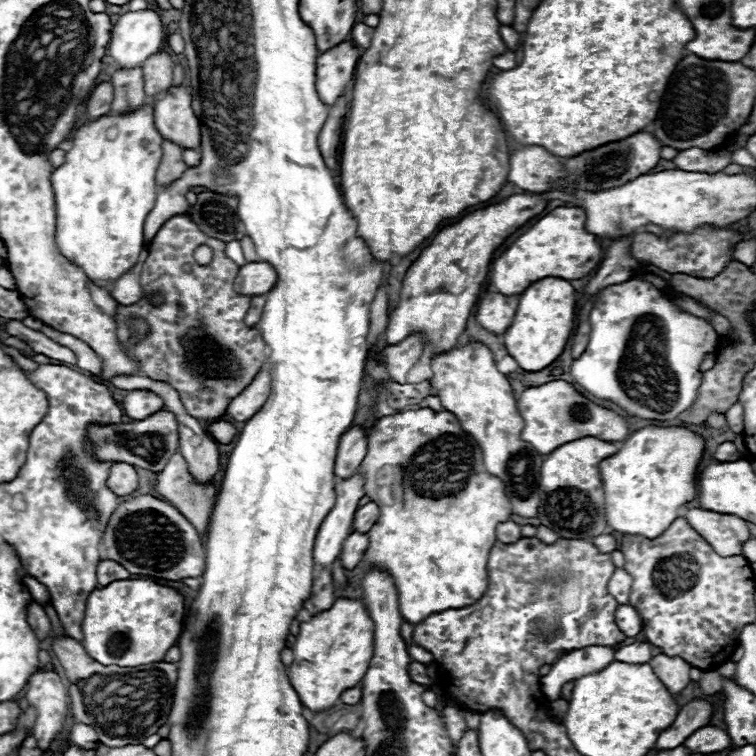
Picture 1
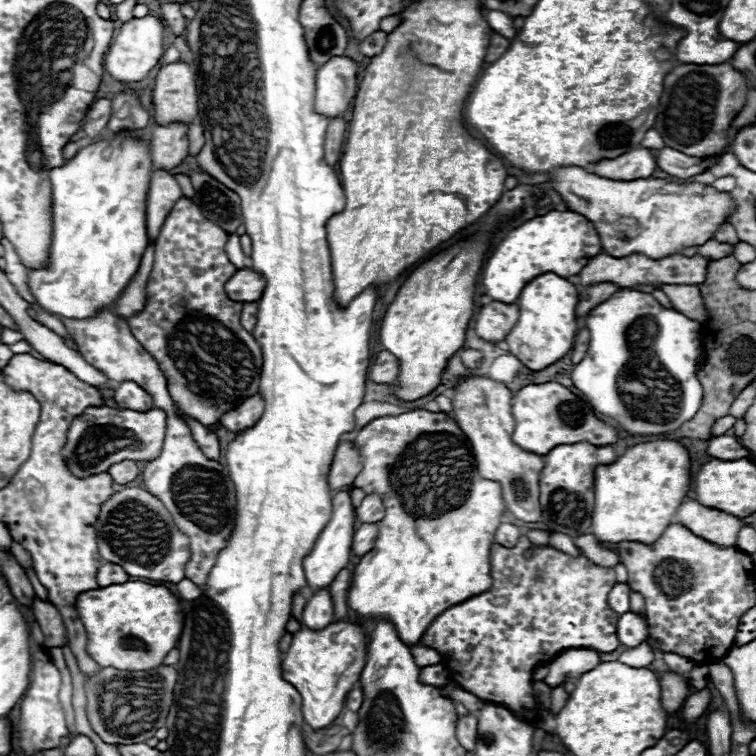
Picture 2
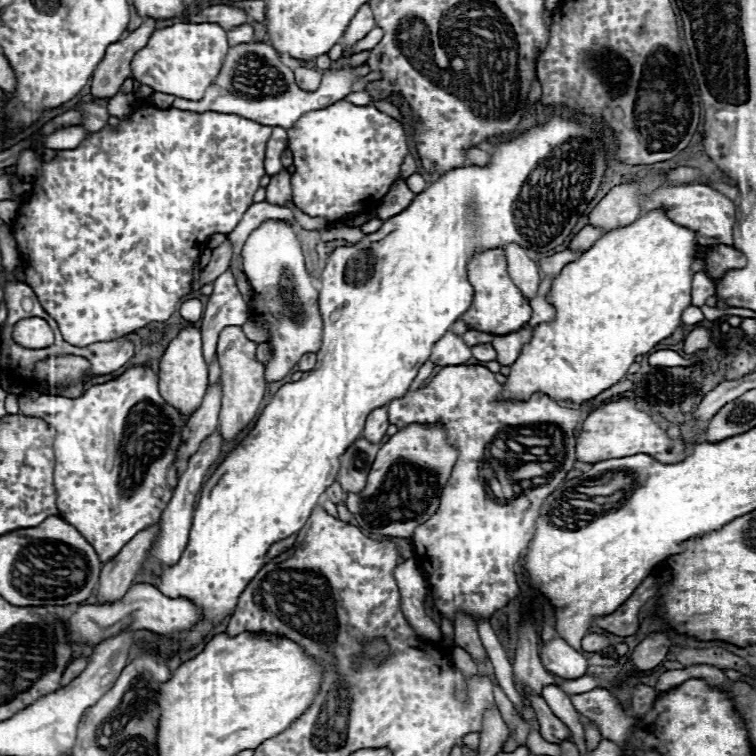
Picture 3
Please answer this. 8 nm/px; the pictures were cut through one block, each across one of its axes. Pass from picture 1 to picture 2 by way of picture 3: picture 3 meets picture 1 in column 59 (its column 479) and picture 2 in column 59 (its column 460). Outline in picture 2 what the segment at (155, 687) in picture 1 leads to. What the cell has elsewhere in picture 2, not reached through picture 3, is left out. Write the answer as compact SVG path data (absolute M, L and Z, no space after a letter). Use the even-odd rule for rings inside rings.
M36 598L34 600L34 616L40 624L40 630L44 634L44 644L48 648L62 648L64 644L68 644L62 616L50 602L42 602Z

